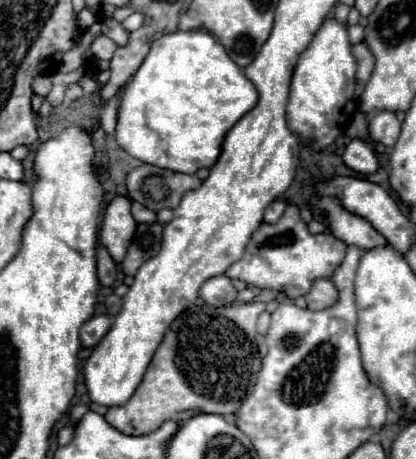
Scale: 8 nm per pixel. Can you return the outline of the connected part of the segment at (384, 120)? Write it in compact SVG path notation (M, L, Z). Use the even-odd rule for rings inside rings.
M380 111L368 121L368 135L372 143L384 143L386 147L394 147L398 141L400 121L392 111Z

